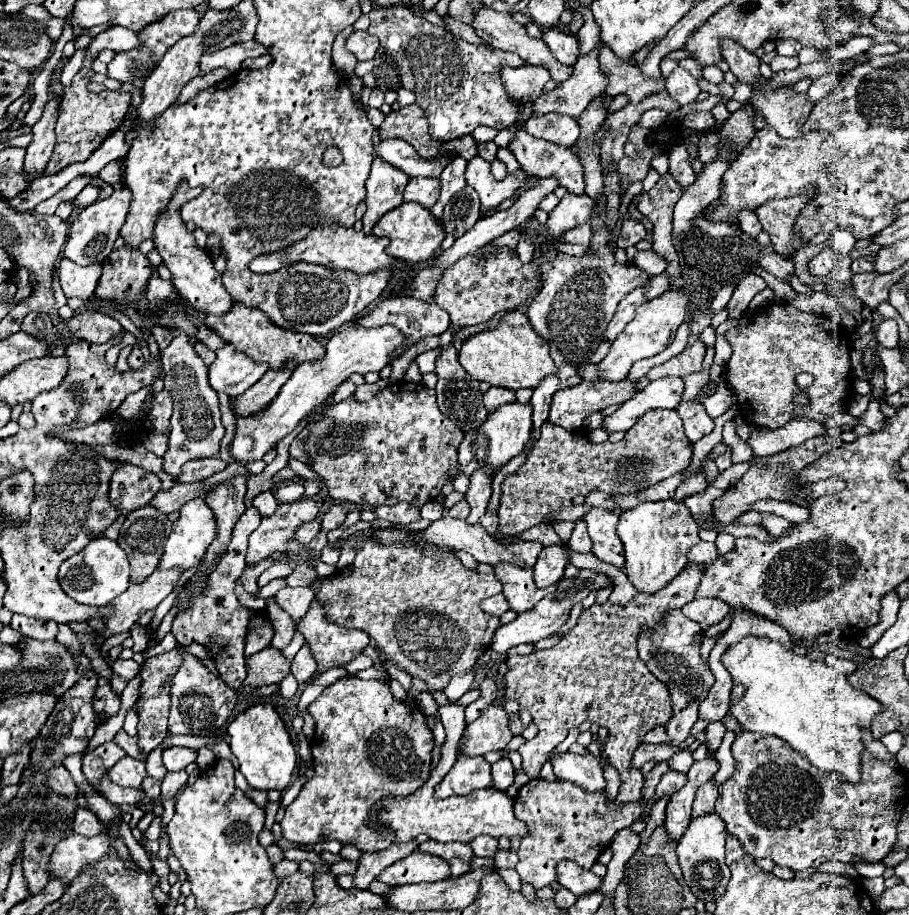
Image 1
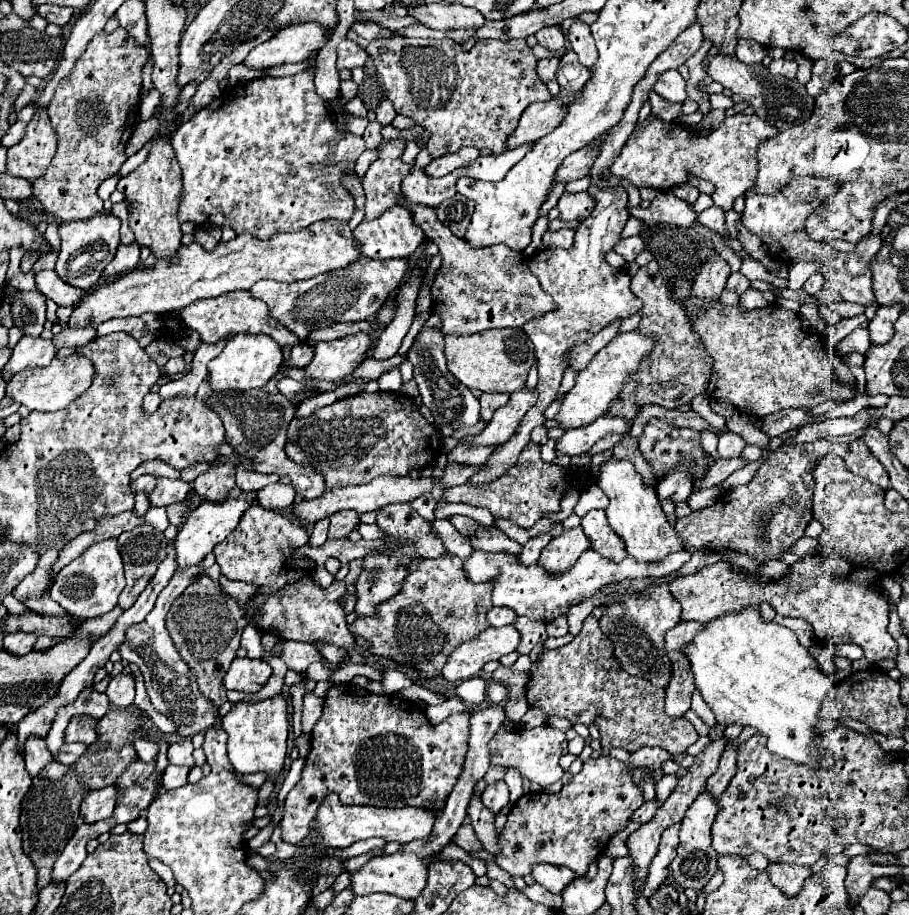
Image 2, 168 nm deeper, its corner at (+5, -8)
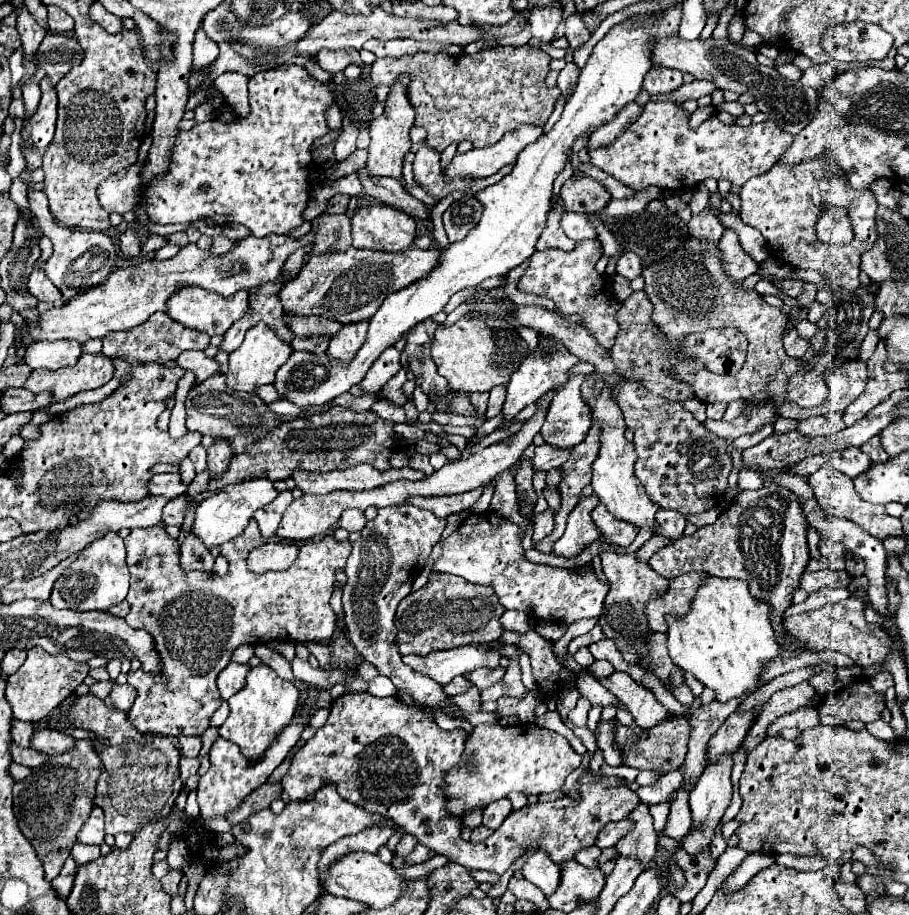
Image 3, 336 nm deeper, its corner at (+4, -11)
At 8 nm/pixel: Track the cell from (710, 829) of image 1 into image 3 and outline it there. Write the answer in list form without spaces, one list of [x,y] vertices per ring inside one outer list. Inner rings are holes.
[[[722,754],[714,764],[706,766],[706,772],[700,776],[698,784],[690,792],[690,810],[692,810],[692,832],[682,840],[682,848],[686,852],[704,852],[710,846],[710,838],[714,834],[716,824],[724,816],[724,810],[728,808],[732,800],[732,782],[730,782],[730,772],[732,772],[732,756]]]

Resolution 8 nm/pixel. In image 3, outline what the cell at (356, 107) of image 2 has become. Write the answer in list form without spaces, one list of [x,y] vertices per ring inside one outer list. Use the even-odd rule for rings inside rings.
[[[344,116],[342,130],[344,132],[338,136],[336,148],[334,148],[334,154],[336,154],[338,162],[346,160],[356,150],[356,138],[358,138],[358,128],[354,128],[354,124],[348,120],[348,116]]]

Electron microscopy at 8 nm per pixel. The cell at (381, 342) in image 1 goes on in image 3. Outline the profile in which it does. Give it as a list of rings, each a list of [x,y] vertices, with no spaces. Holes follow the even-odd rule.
[[[360,320],[354,324],[344,324],[336,336],[332,336],[330,340],[330,356],[338,358],[338,360],[348,360],[350,356],[354,356],[354,352],[358,352],[358,348],[362,346],[362,340],[366,340],[366,332],[368,332],[368,320]]]

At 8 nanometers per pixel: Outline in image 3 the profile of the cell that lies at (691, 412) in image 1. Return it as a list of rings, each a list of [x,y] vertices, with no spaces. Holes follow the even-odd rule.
[[[658,510],[656,512],[656,536],[664,536],[670,542],[682,538],[682,532],[686,528],[686,518],[680,512],[670,512],[670,510]]]

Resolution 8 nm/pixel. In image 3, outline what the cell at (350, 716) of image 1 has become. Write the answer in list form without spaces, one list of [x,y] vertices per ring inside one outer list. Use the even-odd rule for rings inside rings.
[[[369,692],[342,694],[332,704],[328,722],[294,756],[280,784],[290,798],[302,800],[322,788],[322,784],[332,782],[344,800],[392,820],[420,844],[436,850],[436,854],[446,854],[470,870],[488,870],[498,876],[504,874],[524,850],[532,850],[536,844],[538,848],[546,848],[556,864],[574,860],[578,850],[594,846],[604,824],[624,820],[634,810],[634,804],[640,802],[626,786],[604,788],[602,776],[596,778],[586,770],[580,778],[580,802],[572,802],[564,796],[556,802],[528,804],[510,812],[500,828],[482,843],[466,842],[460,836],[460,820],[450,820],[450,816],[442,812],[442,776],[458,762],[464,742],[464,732],[442,730],[428,712],[406,706],[396,696],[376,698]]]

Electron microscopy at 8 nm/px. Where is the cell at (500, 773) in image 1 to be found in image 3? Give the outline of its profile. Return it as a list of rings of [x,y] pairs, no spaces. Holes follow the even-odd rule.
[[[502,798],[502,800],[496,800],[494,804],[488,804],[484,810],[482,810],[482,824],[490,830],[496,830],[500,828],[500,824],[506,820],[506,816],[512,812],[510,808],[510,800],[508,798]]]

